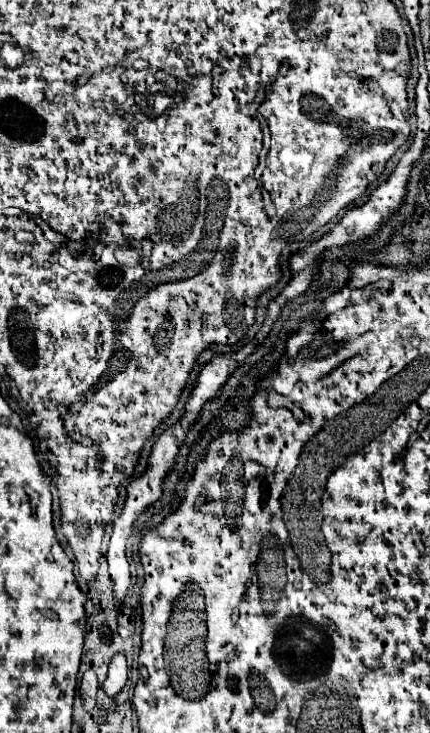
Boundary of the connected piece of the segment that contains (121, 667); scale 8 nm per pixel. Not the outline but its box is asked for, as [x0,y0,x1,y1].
[103,652,127,700]

